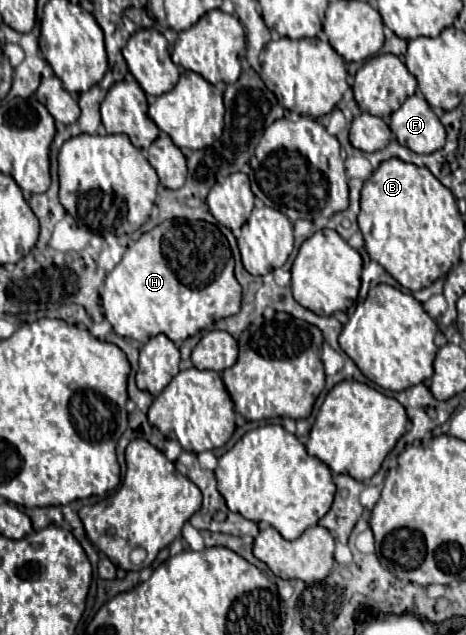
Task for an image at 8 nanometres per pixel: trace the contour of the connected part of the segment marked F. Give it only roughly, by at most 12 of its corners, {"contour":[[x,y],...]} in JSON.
{"contour":[[420,96],[390,118],[390,130],[416,154],[432,154],[446,130]]}

